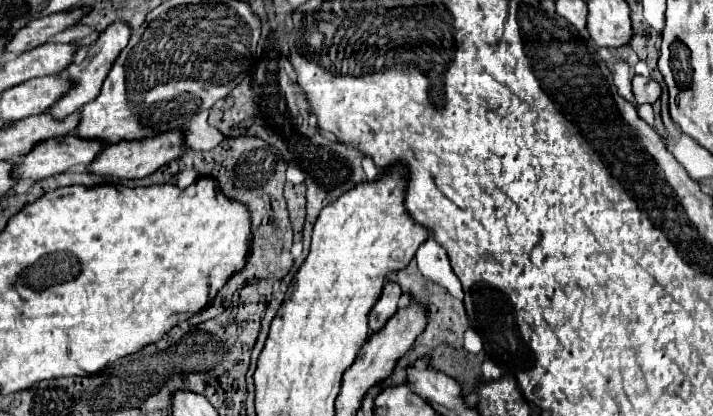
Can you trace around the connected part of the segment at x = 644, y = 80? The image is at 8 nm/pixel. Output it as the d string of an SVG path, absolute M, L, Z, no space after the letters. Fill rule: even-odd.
M636 75L632 79L632 93L634 93L634 99L636 99L638 105L654 103L660 97L660 85L650 77Z

